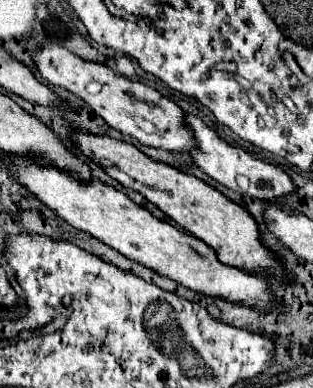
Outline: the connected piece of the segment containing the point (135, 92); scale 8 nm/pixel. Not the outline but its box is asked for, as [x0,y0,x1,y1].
[32,43,194,151]

